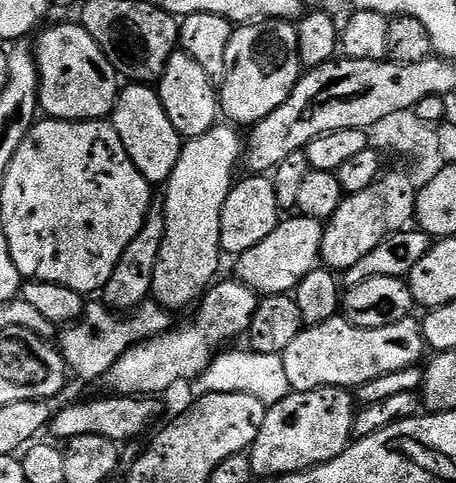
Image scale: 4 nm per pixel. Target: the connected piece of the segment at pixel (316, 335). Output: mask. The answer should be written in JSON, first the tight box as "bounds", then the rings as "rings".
{"bounds":[282,316,426,391],"rings":[[[337,316],[326,320],[326,324],[305,326],[286,347],[282,356],[286,364],[286,380],[290,380],[293,391],[321,390],[323,386],[358,388],[370,380],[378,380],[378,376],[402,372],[417,365],[421,361],[419,358],[426,354],[426,347],[420,322],[414,319],[415,317],[409,316],[398,320],[398,324],[386,324],[386,328],[362,328],[343,316]]]}

